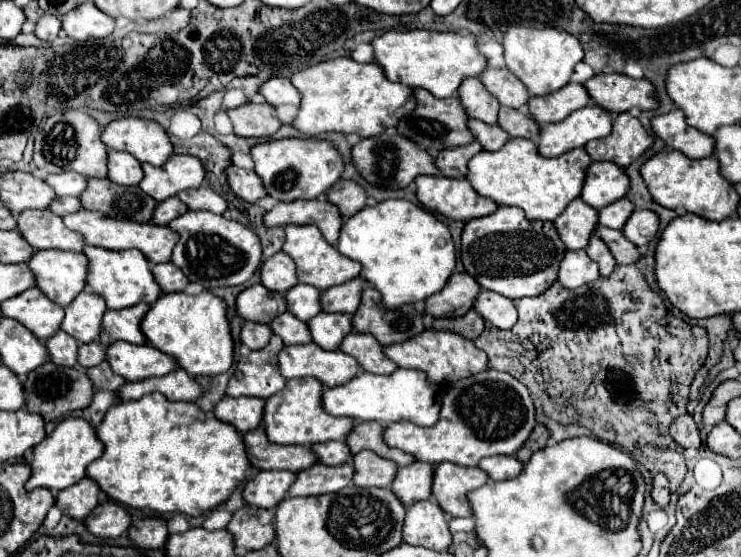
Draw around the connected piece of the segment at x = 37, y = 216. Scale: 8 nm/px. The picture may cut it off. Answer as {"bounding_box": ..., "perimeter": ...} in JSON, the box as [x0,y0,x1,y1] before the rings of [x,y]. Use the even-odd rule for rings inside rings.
{"bounding_box":[18,209,84,251],"perimeter":[[[26,209],[18,217],[18,231],[36,249],[62,249],[62,251],[82,251],[84,237],[68,229],[62,217],[52,211]]]}

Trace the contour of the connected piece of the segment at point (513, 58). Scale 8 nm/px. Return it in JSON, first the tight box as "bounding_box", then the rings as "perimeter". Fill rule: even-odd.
{"bounding_box":[504,27,584,95],"perimeter":[[[510,27],[504,35],[504,59],[506,67],[528,87],[530,95],[550,95],[562,89],[572,73],[574,65],[582,61],[584,53],[576,37],[560,29],[534,29],[534,27]]]}

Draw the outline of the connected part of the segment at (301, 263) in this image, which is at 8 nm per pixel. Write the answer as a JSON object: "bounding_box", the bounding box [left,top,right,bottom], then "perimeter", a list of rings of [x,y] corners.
{"bounding_box":[282,225,362,291],"perimeter":[[[288,225],[282,251],[294,259],[294,263],[298,267],[298,281],[314,285],[322,291],[358,277],[360,269],[362,269],[362,265],[358,261],[348,261],[348,257],[344,257],[342,253],[336,253],[336,247],[330,245],[322,237],[322,233],[316,225]]]}

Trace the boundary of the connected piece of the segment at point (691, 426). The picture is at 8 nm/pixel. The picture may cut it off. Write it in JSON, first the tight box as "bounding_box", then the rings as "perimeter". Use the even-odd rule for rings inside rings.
{"bounding_box":[670,413,702,449],"perimeter":[[[690,413],[676,417],[670,425],[670,435],[674,437],[674,441],[678,441],[678,445],[682,445],[684,449],[690,447],[700,447],[702,445],[702,437],[700,437],[700,429],[696,425],[696,421],[692,419]]]}

